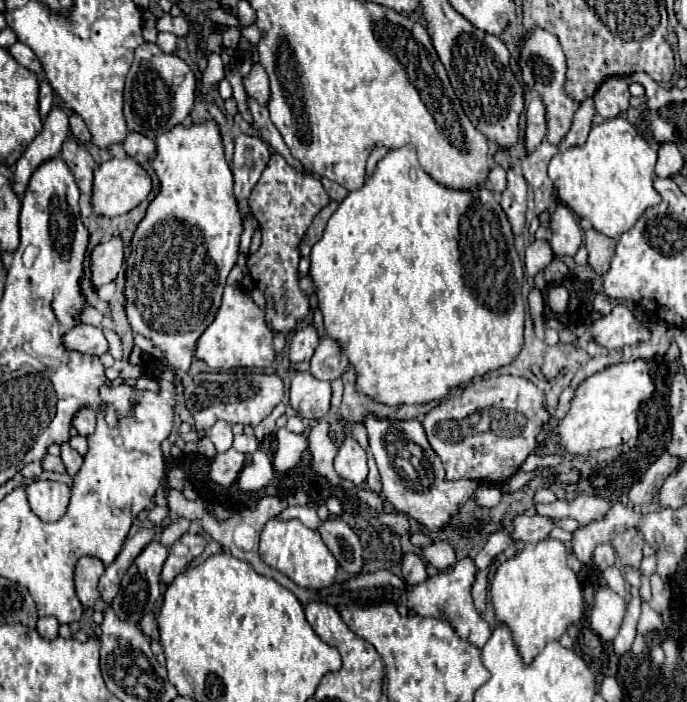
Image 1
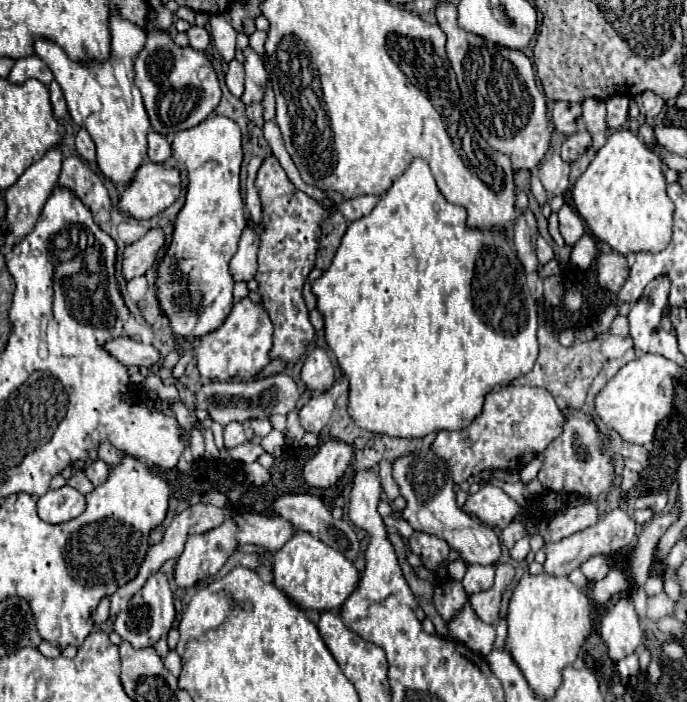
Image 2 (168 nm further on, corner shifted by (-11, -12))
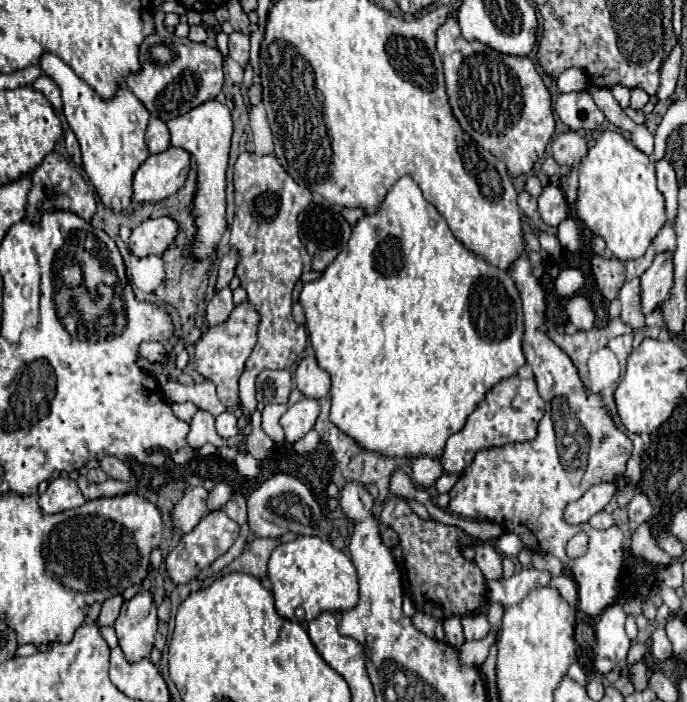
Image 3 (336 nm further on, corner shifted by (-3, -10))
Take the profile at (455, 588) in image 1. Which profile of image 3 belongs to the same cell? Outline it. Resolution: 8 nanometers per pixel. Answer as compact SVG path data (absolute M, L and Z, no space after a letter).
M462 616L462 626L466 640L482 640L490 632L490 624L486 616Z

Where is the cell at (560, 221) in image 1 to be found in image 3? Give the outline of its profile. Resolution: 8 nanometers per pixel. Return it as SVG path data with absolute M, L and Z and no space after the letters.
M546 184L538 196L538 212L548 226L558 226L568 216L568 202L556 184Z

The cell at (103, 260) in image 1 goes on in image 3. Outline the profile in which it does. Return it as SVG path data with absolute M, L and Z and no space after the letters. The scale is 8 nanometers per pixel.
M158 216L142 222L132 230L130 250L134 256L144 258L152 254L164 254L178 234L178 222L170 216Z

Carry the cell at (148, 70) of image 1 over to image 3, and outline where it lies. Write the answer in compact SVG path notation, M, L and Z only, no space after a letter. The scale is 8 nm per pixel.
M162 10L154 12L154 20L156 20L156 34L148 36L142 42L142 46L140 46L140 64L142 64L142 70L138 74L130 74L128 80L126 80L126 86L148 108L148 112L152 116L158 116L164 122L168 122L170 118L186 114L190 108L200 106L202 102L216 98L216 94L222 90L222 84L224 84L224 70L222 70L224 56L220 54L218 48L192 42L190 38L178 38L176 34L168 32L164 28L164 24L162 24L164 22L164 12Z

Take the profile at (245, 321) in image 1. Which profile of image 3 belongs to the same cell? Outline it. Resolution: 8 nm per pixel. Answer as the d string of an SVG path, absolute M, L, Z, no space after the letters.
M244 302L232 310L230 318L224 324L208 328L196 342L196 356L194 356L196 370L216 386L218 398L226 408L234 408L238 404L238 378L244 370L246 358L250 356L256 344L256 334L258 334L258 314L248 302Z

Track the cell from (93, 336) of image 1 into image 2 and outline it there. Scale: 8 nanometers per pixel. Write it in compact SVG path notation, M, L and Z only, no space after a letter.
M114 338L102 346L110 356L114 356L124 366L146 366L150 368L160 360L158 350L150 344L142 344L130 338Z

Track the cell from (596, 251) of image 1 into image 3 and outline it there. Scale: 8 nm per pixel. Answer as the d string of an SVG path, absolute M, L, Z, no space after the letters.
M594 256L592 258L592 272L598 284L598 290L604 294L606 300L614 300L626 280L626 268L624 262L618 258L604 258L604 256Z

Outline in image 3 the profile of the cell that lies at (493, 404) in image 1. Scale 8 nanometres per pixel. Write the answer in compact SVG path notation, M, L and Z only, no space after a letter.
M518 376L502 380L486 394L484 402L468 416L464 430L448 438L444 454L440 458L442 468L450 474L460 474L464 468L470 466L474 454L480 450L486 450L492 446L504 446L510 442L532 440L536 436L536 426L542 414L544 414L544 400L536 390L534 380L526 380Z

